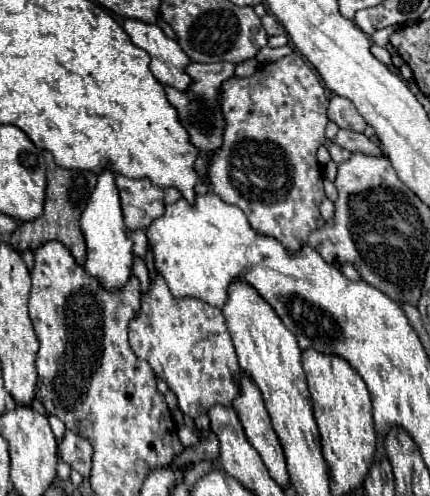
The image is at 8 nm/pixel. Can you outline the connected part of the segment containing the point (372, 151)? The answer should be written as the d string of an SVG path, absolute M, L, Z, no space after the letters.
M338 130L334 142L350 152L362 152L366 156L382 156L382 150L378 148L378 144L374 144L370 138L354 130Z

